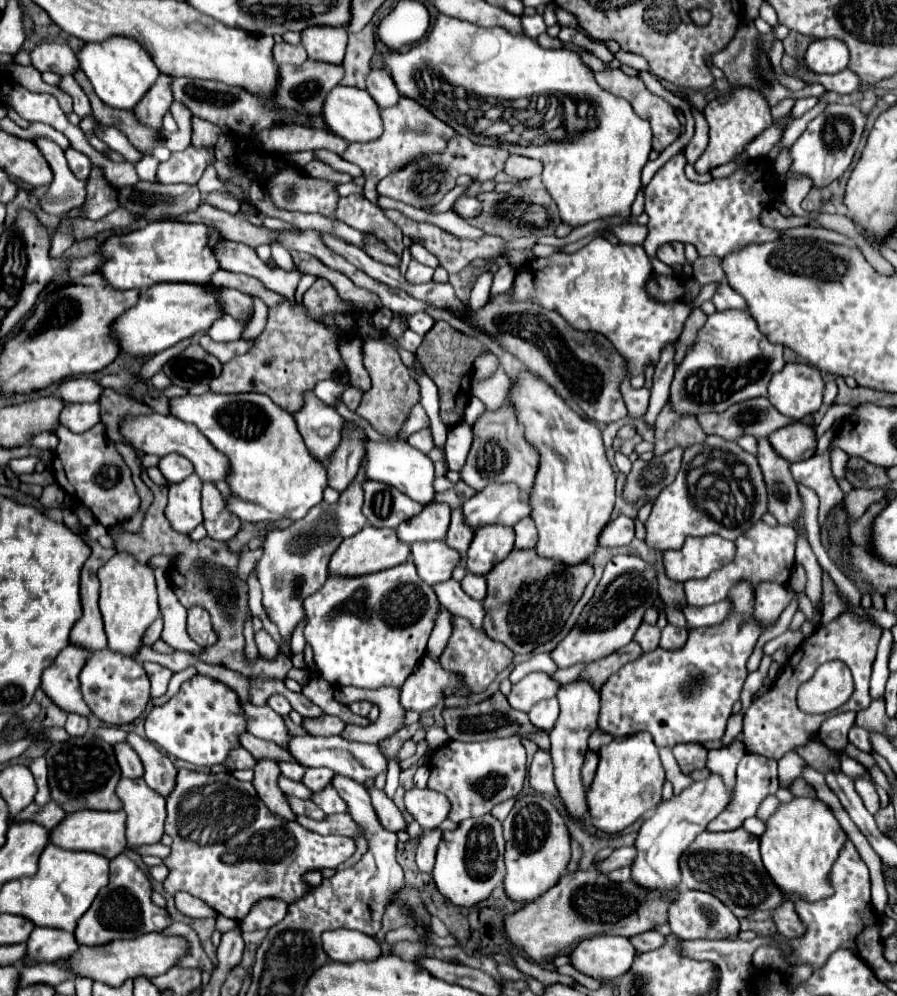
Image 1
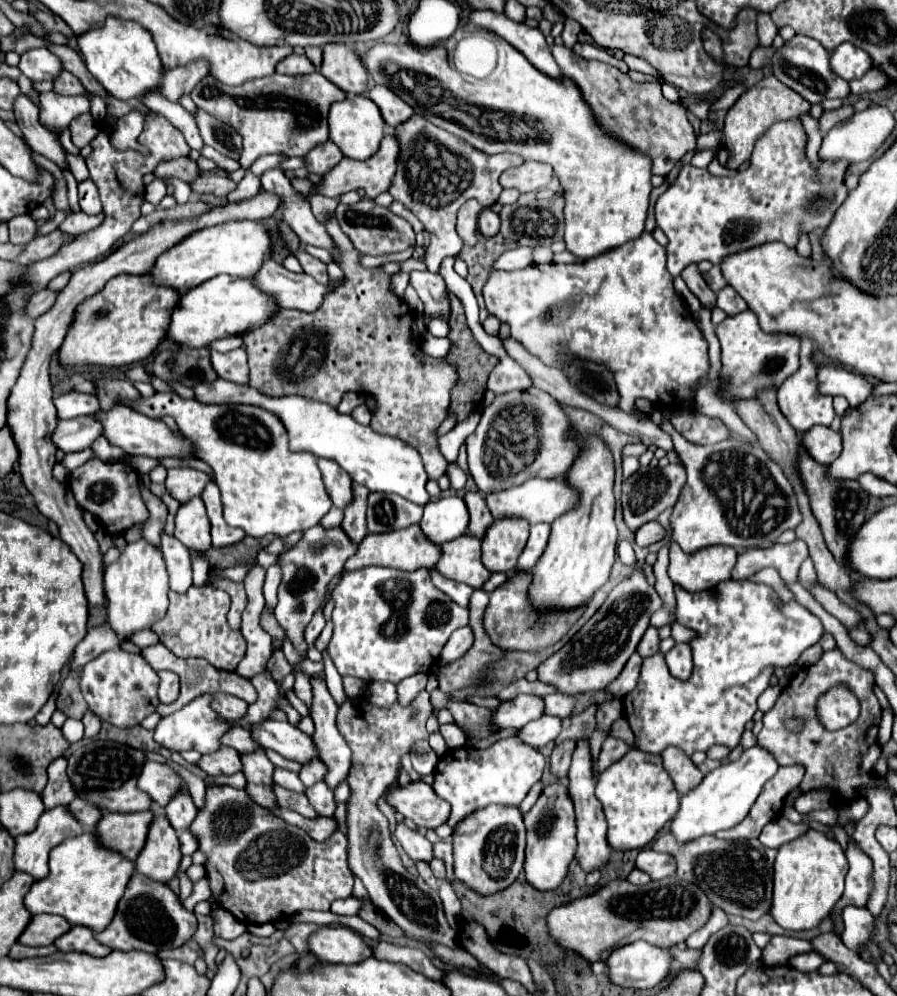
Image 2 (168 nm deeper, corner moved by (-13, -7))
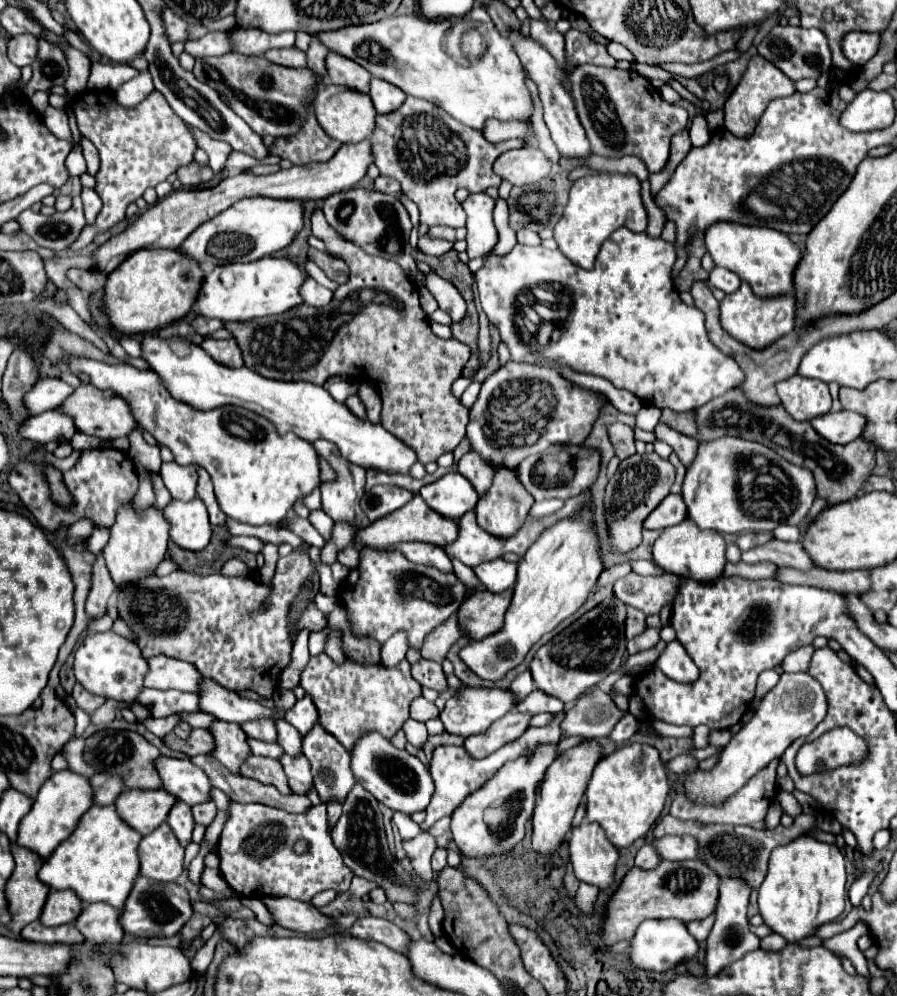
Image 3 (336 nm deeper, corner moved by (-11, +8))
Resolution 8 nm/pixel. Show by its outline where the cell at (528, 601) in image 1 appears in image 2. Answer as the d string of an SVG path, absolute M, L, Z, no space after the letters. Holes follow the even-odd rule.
M514 573L504 585L496 587L490 593L490 603L484 611L484 631L490 637L490 641L500 649L536 651L540 647L550 647L556 641L560 641L584 613L584 607L574 611L546 611L546 613L532 611L528 605L528 585L530 575Z

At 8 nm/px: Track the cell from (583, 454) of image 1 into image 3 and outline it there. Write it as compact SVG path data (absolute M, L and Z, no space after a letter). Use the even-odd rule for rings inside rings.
M584 506L576 516L562 518L546 528L528 548L518 564L518 578L512 604L506 612L504 628L480 642L472 642L460 650L466 666L484 680L500 680L510 668L518 666L528 650L562 620L572 616L588 598L604 570L602 546L594 520L594 506Z

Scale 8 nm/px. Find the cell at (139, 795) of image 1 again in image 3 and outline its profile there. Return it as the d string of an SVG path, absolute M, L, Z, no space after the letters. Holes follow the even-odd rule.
M166 822L140 840L138 856L140 874L158 882L172 882L184 870L184 848Z

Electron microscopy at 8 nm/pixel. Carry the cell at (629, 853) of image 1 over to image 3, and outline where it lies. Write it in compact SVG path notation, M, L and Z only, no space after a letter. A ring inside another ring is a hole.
M662 836L652 842L662 860L696 858L696 840L692 836Z

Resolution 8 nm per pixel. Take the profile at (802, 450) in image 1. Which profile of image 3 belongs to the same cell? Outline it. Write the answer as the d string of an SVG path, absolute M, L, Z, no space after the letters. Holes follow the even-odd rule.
M828 412L824 416L814 418L812 428L820 432L820 436L832 444L848 444L856 440L866 424L866 420L856 412Z

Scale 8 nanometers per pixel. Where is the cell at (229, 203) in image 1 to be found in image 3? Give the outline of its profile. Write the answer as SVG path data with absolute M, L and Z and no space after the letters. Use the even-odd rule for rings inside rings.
M234 52L218 58L196 60L194 76L214 88L258 136L278 138L300 132L320 86L320 76L316 76L310 68L286 68L268 62L264 56L240 56Z

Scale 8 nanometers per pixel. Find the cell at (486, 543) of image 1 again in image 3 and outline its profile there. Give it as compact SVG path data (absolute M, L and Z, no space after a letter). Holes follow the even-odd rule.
M510 468L496 470L492 488L486 492L486 496L482 496L478 500L478 504L474 508L476 518L478 518L478 526L484 528L486 532L490 532L492 536L498 536L498 538L514 536L522 528L522 524L524 524L524 520L528 516L528 510L534 504L530 492L516 480L516 476L512 476L512 472L514 470L510 470Z

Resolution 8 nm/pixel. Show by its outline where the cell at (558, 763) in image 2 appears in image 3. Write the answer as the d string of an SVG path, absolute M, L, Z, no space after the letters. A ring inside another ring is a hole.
M592 690L576 700L576 704L566 710L564 720L560 722L562 734L566 736L586 736L586 738L600 738L610 732L610 728L620 718L620 710L610 696L602 690Z

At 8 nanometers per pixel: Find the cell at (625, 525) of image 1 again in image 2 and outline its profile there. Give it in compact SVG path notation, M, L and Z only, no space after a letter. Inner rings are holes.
M650 521L646 525L642 525L638 531L636 531L636 543L640 547L648 547L660 539L666 537L666 529L658 523L658 521Z

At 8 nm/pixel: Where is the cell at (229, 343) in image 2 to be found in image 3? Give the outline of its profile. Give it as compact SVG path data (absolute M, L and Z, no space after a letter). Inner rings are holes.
M196 316L196 318L192 320L192 328L194 328L200 336L210 336L210 334L214 334L216 330L222 330L224 324L222 324L220 320L208 320L208 318L204 318L204 316Z

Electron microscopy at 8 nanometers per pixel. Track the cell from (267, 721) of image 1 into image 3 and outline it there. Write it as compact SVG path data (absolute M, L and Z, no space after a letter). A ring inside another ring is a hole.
M152 656L148 664L150 672L144 678L144 686L154 690L176 688L182 692L200 692L200 684L206 678L194 664L168 656Z

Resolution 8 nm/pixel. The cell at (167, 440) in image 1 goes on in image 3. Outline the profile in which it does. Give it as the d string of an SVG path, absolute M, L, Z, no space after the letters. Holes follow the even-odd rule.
M78 386L74 390L72 396L68 396L68 400L64 400L64 404L60 406L60 410L68 416L74 418L76 422L76 428L84 434L90 434L90 436L96 436L100 440L112 440L112 438L120 438L120 436L128 436L132 430L140 428L128 402L118 396L116 392L102 392L94 386Z

